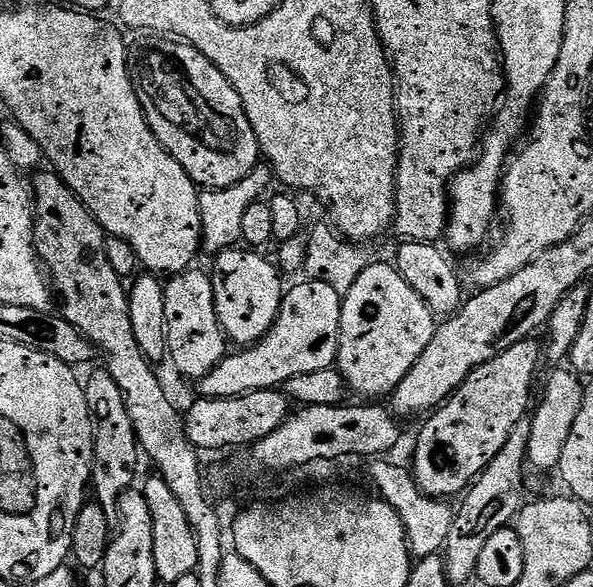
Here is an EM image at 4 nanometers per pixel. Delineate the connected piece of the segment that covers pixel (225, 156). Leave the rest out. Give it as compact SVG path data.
M148 37L145 43L138 44L136 48L133 46L131 50L129 50L128 72L132 78L136 96L140 99L140 104L142 105L144 116L150 125L150 129L156 134L161 145L171 153L174 161L178 161L178 165L182 165L186 169L186 173L192 178L192 182L196 184L197 188L207 189L213 187L214 189L222 189L223 187L234 185L238 181L245 179L261 162L262 156L260 146L258 145L258 137L254 137L254 129L242 109L242 101L238 97L238 93L232 88L230 81L226 81L224 74L198 49L194 49L189 43L183 42L175 37Z

